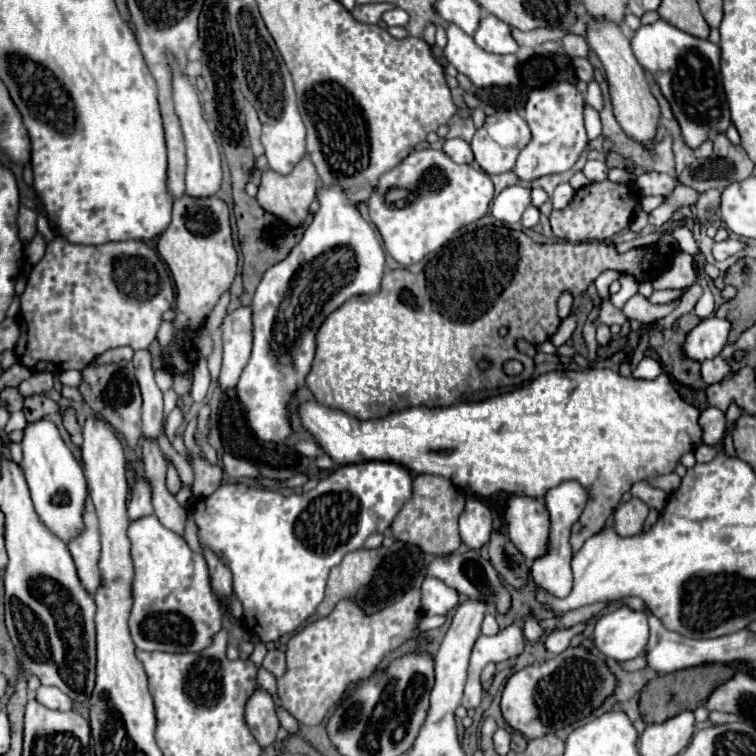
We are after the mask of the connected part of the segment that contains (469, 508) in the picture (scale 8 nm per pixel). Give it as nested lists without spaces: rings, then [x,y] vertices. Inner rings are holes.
[[[470,498],[460,516],[460,538],[470,550],[480,550],[492,532],[492,510],[486,502]]]

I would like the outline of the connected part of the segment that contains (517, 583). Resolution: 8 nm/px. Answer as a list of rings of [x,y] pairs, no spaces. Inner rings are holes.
[[[492,532],[488,544],[490,562],[504,580],[514,588],[524,588],[530,580],[530,566],[526,566],[526,558],[518,552],[518,548],[508,540],[502,532]]]

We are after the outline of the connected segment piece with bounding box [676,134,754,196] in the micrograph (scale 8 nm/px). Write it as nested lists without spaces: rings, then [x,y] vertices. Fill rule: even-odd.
[[[726,134],[714,136],[714,152],[706,160],[694,160],[686,166],[676,180],[682,186],[690,186],[698,196],[710,188],[726,188],[732,182],[746,180],[752,174],[754,162],[748,158],[742,146],[734,146]]]

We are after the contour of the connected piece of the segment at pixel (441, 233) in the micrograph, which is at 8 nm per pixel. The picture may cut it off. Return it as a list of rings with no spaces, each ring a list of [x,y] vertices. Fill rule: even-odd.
[[[426,148],[426,150],[410,152],[394,170],[386,172],[380,178],[378,186],[374,188],[372,196],[368,198],[368,210],[370,210],[370,220],[376,224],[380,236],[384,240],[386,252],[402,266],[412,266],[412,264],[420,262],[426,254],[438,252],[444,244],[448,244],[452,234],[458,228],[462,228],[474,220],[480,220],[484,214],[488,214],[488,206],[490,206],[492,198],[494,198],[494,184],[486,172],[476,170],[470,164],[456,164],[442,150]],[[390,192],[402,192],[402,198],[398,198],[398,200],[388,198]]]

